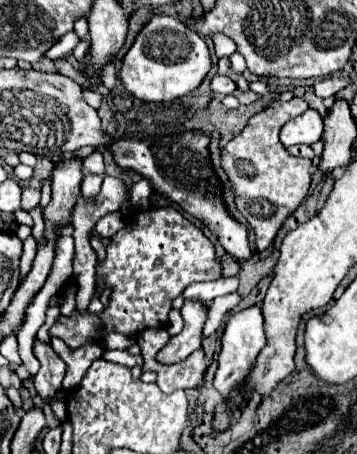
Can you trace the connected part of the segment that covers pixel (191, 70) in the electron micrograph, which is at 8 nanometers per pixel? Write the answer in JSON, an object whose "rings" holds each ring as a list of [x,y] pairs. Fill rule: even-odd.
{"rings":[[[153,16],[123,58],[121,82],[129,94],[143,102],[173,102],[195,90],[209,70],[209,48],[197,32],[171,16]]]}

